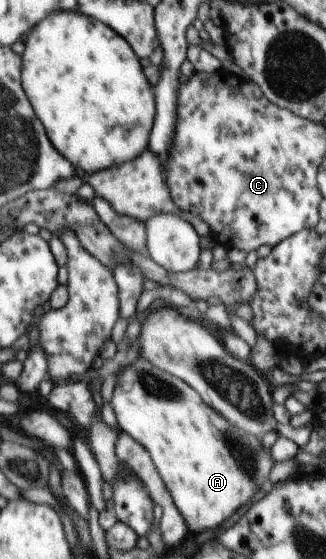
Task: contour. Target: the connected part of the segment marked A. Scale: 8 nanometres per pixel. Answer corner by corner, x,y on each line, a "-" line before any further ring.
138,356
132,364
116,374
116,388
110,403
120,430
150,452
167,492
184,518
189,538
205,530
218,528
242,506
250,503
258,491
269,489
270,472
275,465
271,448
264,448
260,437
232,426
226,418
212,410
194,388
190,388
180,378
152,366
148,360

